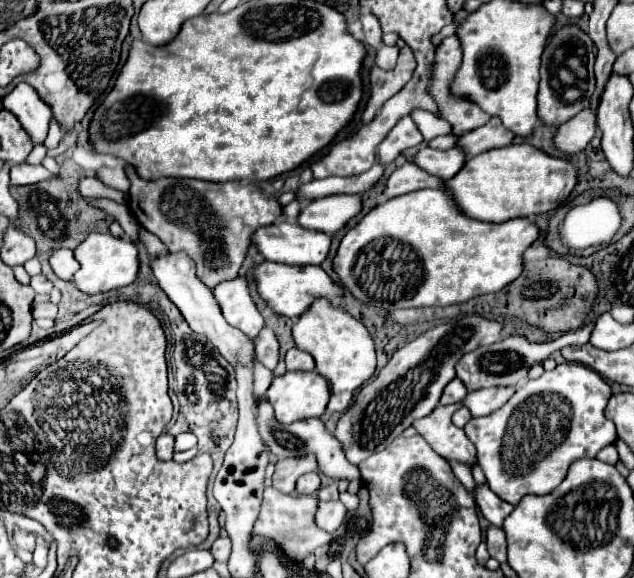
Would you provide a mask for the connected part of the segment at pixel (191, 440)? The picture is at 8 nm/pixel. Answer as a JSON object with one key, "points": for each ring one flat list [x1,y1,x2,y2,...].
{"points":[[181,433,181,435,175,437,175,451,187,451,195,445,197,445,197,439,191,433]]}

